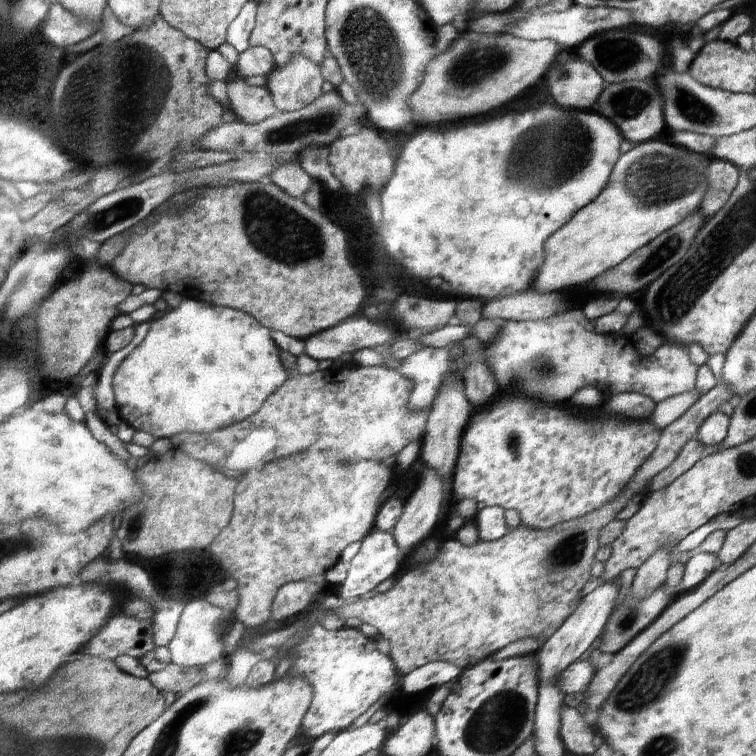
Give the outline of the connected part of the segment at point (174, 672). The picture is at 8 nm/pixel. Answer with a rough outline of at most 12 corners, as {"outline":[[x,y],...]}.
{"outline":[[223,660],[204,668],[172,662],[148,680],[162,692],[181,695],[223,675]]}

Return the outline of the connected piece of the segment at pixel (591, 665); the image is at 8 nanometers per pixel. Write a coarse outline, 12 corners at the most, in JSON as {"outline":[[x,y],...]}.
{"outline":[[576,660],[560,674],[563,693],[583,697],[596,676],[594,660]]}

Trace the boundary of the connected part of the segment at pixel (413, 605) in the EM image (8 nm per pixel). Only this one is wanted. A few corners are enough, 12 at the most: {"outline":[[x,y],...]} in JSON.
{"outline":[[734,388],[661,430],[632,488],[548,530],[520,524],[340,614],[402,675],[545,641],[579,606],[600,531],[670,467]]}

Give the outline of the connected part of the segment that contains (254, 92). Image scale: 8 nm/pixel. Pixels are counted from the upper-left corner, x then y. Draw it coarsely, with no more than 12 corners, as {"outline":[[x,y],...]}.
{"outline":[[240,77],[226,85],[238,121],[256,124],[276,112],[266,86]]}

